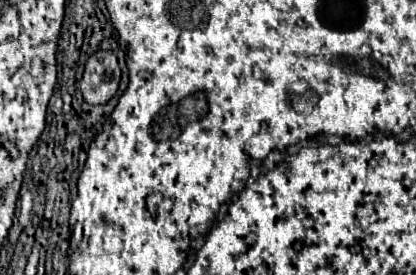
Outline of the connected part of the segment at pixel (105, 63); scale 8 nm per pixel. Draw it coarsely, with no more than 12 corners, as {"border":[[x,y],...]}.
{"border":[[110,50],[94,52],[80,82],[88,104],[118,90],[120,66]]}

